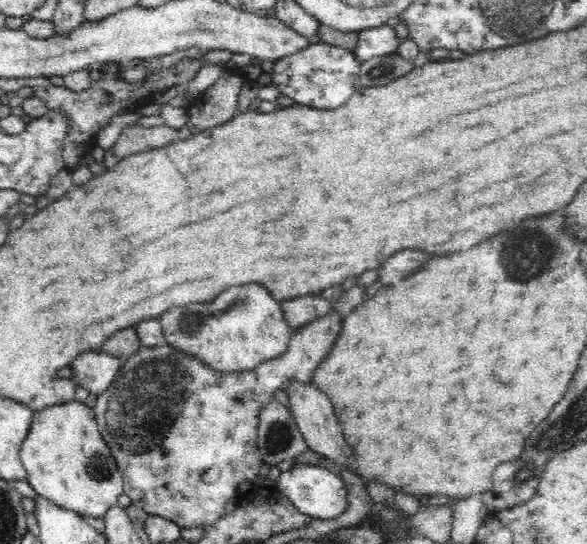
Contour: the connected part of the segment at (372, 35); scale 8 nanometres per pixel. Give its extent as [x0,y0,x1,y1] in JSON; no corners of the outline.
[352,25,402,62]

